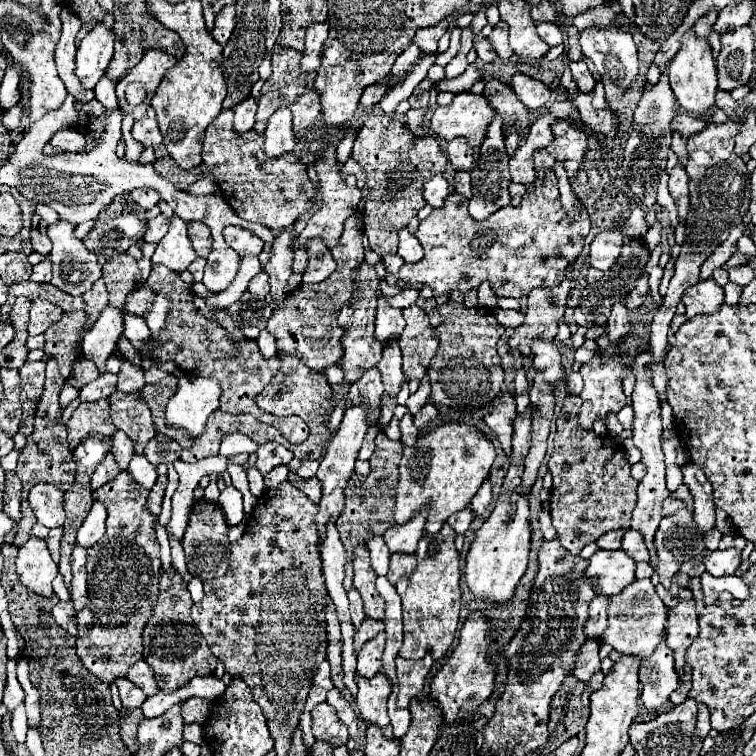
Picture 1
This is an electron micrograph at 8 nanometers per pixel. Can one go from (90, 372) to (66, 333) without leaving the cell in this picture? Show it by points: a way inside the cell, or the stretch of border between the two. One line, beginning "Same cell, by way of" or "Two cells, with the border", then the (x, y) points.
Two cells, with the border (68, 381), (68, 379), (71, 377), (71, 372), (73, 371), (73, 364), (75, 364), (75, 362), (77, 362), (78, 360), (78, 357), (81, 356)

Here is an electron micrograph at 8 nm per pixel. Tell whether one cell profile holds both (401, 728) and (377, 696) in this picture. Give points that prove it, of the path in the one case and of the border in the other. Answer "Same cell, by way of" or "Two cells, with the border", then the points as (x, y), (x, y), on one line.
Two cells, with the border (393, 686), (392, 694), (389, 696), (388, 699), (388, 717), (390, 718), (394, 739)

